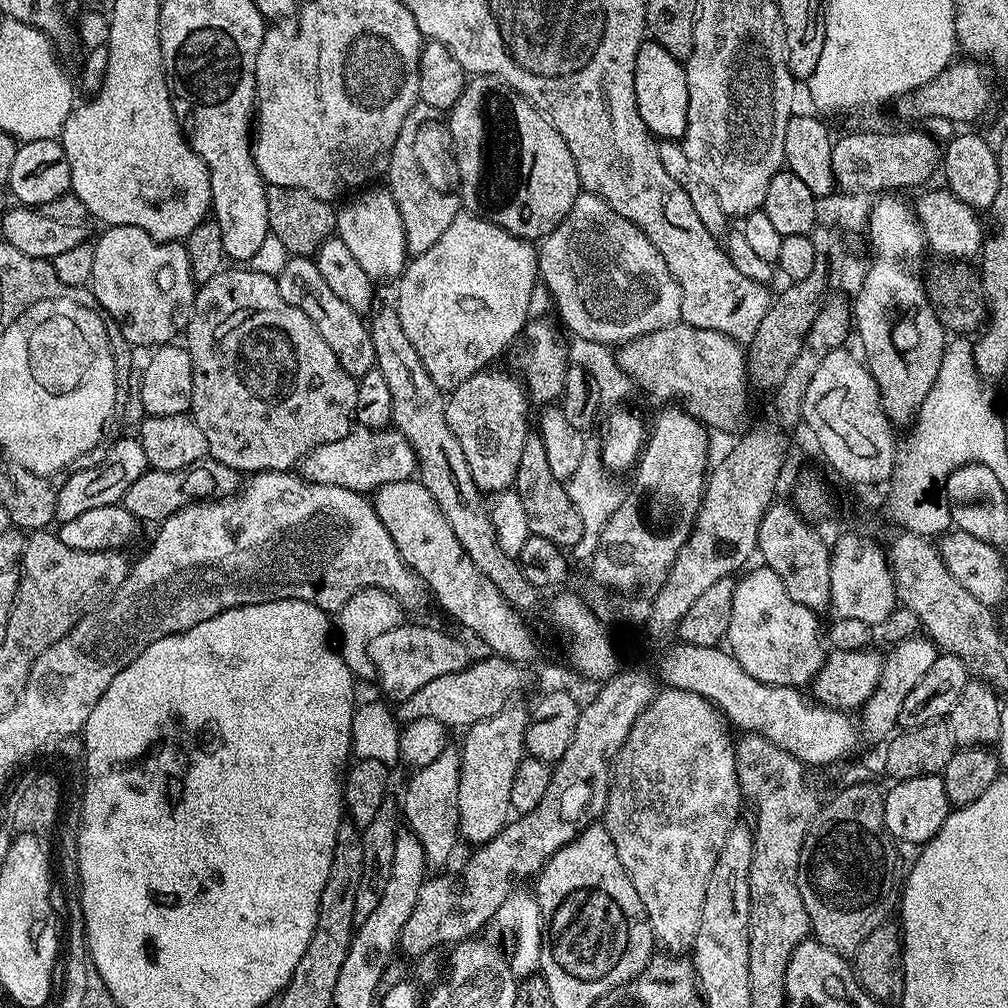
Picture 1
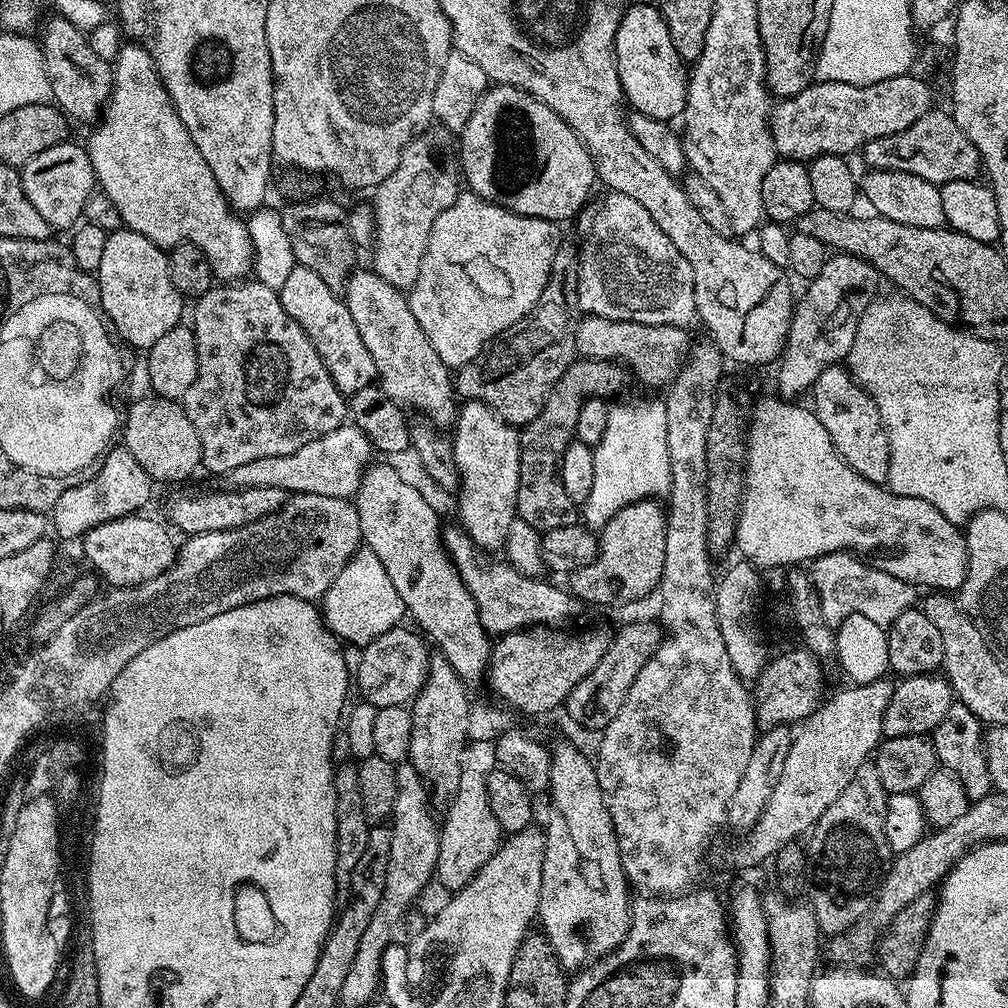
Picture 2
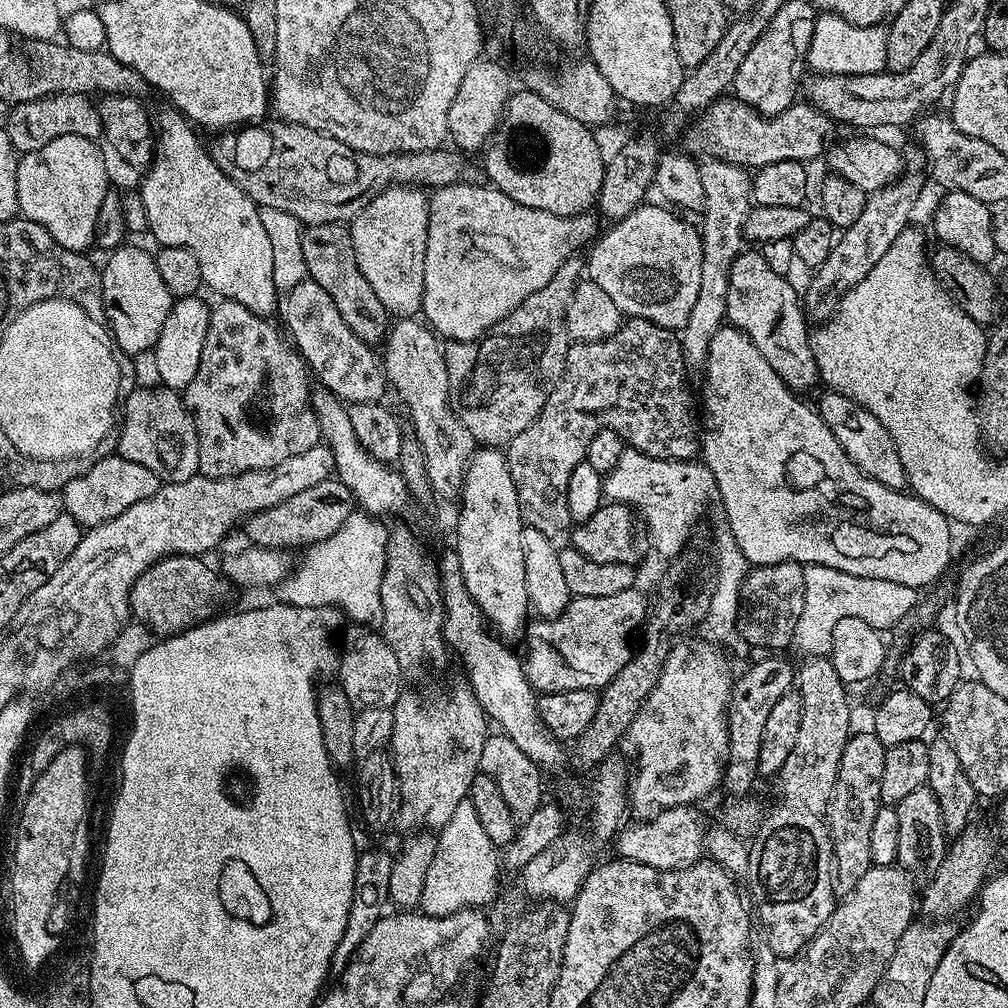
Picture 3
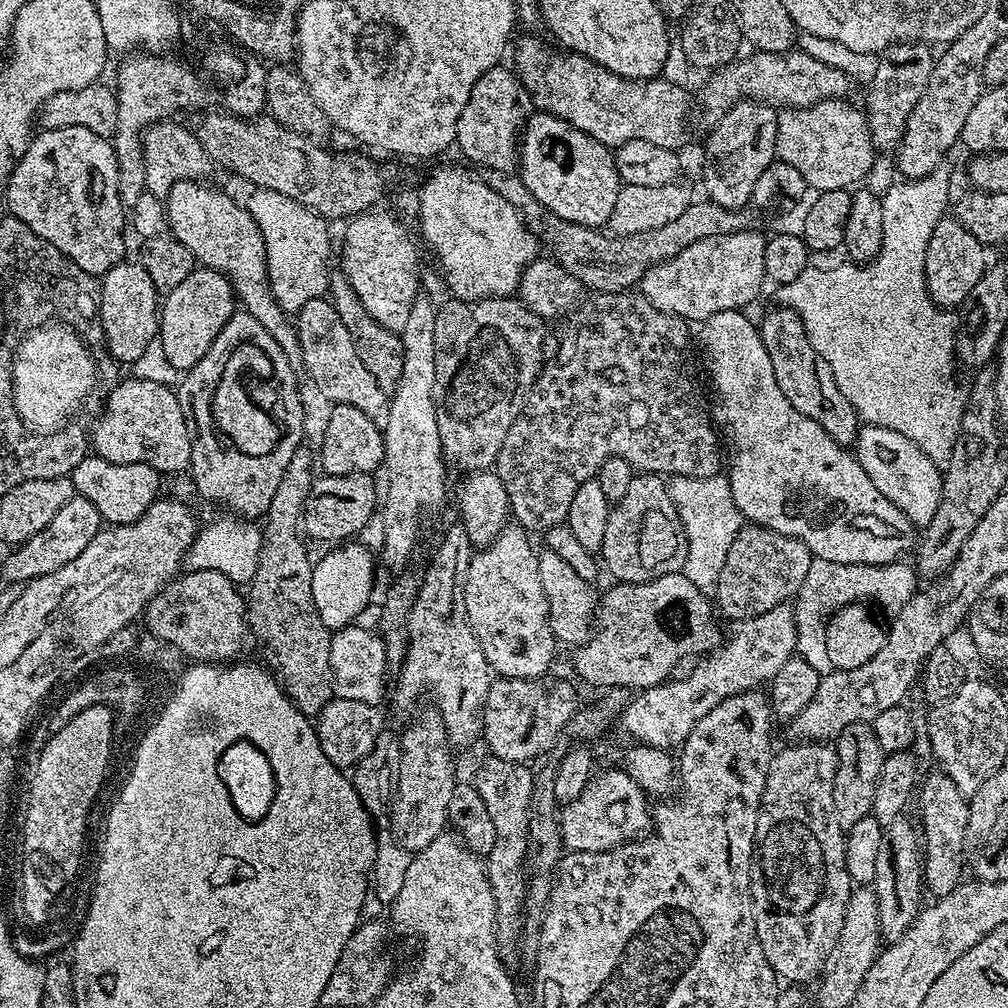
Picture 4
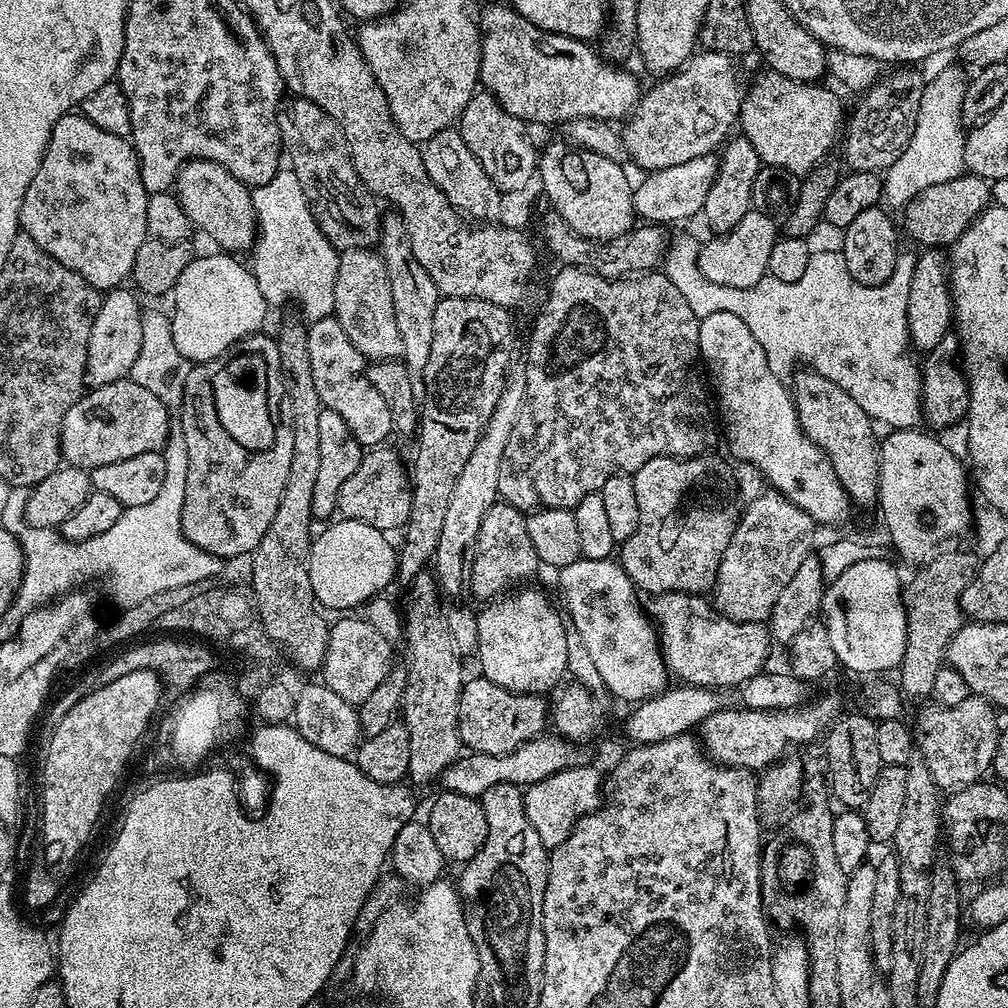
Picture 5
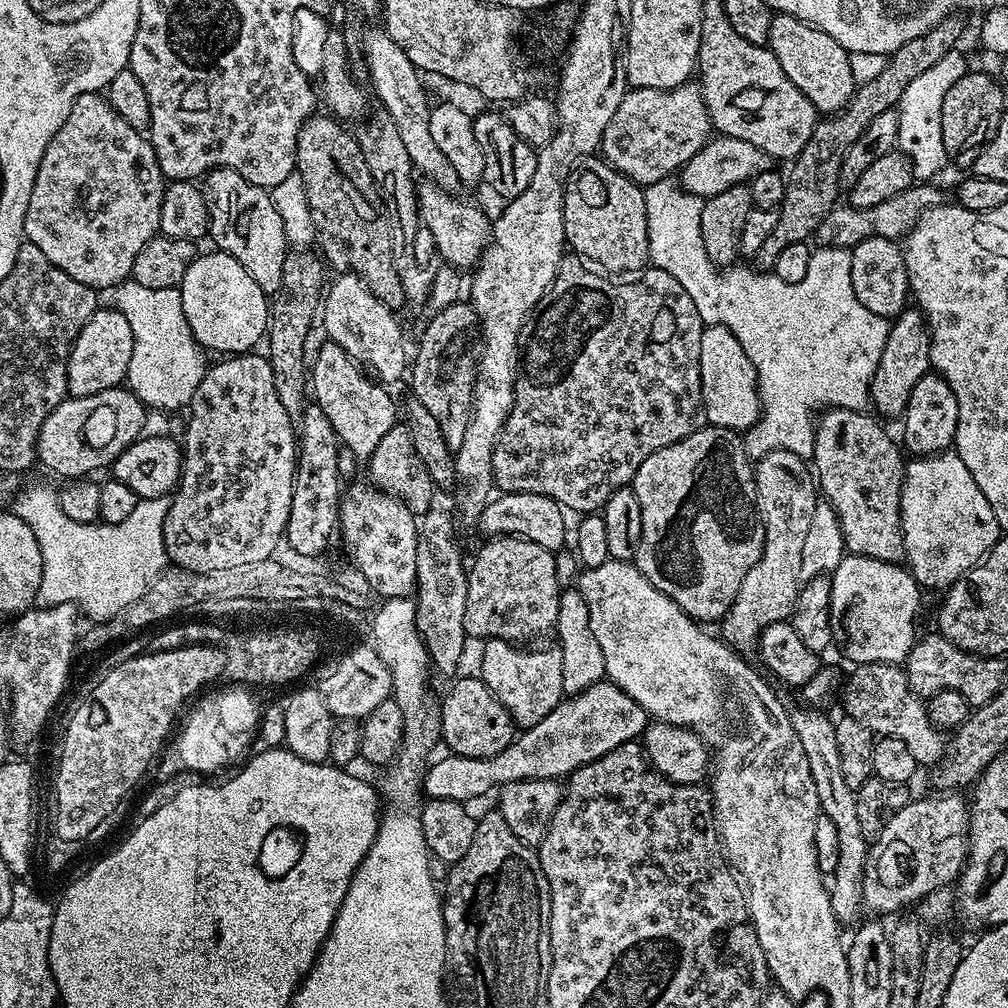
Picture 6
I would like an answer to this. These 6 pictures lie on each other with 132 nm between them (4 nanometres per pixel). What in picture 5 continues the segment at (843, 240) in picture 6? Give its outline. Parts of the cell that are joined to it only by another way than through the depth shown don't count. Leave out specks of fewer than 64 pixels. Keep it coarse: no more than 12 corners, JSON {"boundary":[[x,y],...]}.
{"boundary":[[989,181],[926,186],[902,209],[920,246],[950,246],[984,213]]}

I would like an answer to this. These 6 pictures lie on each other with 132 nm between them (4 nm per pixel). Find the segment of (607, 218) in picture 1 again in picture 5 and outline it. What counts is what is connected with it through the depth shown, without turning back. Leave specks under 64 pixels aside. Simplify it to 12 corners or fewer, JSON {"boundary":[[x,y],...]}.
{"boundary":[[750,211],[704,240],[696,264],[718,286],[754,288],[768,276],[778,224]]}

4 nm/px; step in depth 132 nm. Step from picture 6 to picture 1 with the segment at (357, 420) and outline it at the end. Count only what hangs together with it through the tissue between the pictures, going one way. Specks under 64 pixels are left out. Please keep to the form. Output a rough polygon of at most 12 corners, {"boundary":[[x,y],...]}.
{"boundary":[[293,256],[275,277],[346,374],[375,369],[365,317]]}

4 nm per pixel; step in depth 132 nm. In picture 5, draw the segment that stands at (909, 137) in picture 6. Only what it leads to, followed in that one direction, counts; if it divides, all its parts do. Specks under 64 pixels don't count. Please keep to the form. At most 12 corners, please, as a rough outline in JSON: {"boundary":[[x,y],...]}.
{"boundary":[[966,75],[924,86],[914,134],[882,176],[889,209],[965,175]]}

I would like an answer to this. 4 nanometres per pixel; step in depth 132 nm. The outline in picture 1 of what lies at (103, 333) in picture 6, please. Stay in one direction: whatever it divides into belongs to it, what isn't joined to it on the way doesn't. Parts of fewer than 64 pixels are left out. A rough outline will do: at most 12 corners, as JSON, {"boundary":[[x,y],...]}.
{"boundary":[[138,226],[94,240],[90,289],[140,348],[187,329],[183,243]]}

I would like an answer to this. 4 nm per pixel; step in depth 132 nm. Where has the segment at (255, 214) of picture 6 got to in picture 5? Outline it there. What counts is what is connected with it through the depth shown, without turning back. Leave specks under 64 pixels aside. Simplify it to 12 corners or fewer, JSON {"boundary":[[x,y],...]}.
{"boundary":[[213,160],[180,165],[174,194],[228,254],[255,244],[249,185]]}

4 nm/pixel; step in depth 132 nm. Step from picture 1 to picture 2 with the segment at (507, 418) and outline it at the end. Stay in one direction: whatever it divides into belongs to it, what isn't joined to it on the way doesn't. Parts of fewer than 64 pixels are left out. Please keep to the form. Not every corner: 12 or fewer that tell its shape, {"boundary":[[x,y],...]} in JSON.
{"boundary":[[464,400],[459,527],[499,553],[518,519],[520,432]]}

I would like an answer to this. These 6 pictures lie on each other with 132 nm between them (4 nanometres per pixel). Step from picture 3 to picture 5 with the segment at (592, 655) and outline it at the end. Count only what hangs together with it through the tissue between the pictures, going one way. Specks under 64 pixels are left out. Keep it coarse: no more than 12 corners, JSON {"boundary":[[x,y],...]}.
{"boundary":[[662,592],[650,616],[677,681],[729,690],[765,671],[763,623],[704,594]]}

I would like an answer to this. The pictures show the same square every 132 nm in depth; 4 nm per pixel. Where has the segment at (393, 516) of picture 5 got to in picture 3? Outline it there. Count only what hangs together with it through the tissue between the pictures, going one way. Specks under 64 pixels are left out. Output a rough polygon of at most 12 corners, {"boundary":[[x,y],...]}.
{"boundary":[[329,478],[243,521],[258,548],[317,544],[354,510]]}

